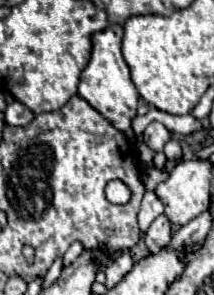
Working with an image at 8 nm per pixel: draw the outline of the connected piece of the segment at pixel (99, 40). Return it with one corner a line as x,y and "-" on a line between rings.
112,24
104,32
98,32
92,36
92,56
88,66
84,68
78,84
78,94
94,108
98,110
116,130
120,130
124,136
132,134
132,120
136,118
138,108
138,92
130,80
128,64
122,56
122,26

